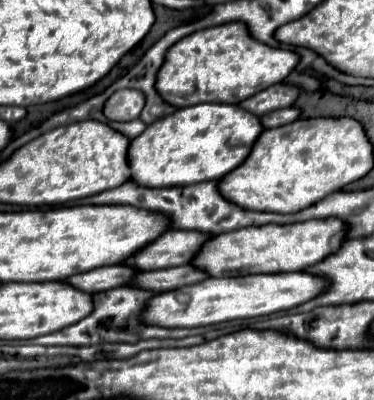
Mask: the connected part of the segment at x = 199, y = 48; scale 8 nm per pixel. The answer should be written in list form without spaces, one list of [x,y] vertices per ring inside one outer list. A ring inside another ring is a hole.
[[[229,22],[213,28],[199,30],[183,40],[175,42],[167,54],[165,64],[157,72],[157,94],[177,108],[187,108],[203,102],[239,104],[241,100],[283,82],[285,76],[297,66],[299,56],[291,50],[269,48],[255,42],[249,30],[241,22]]]

